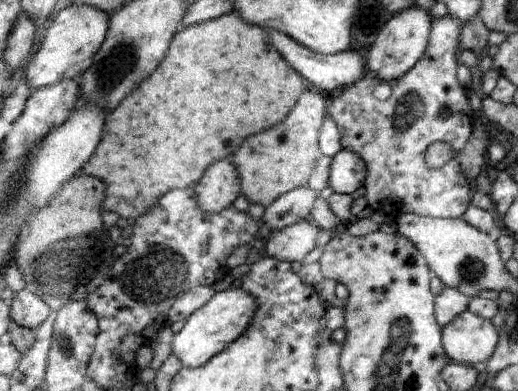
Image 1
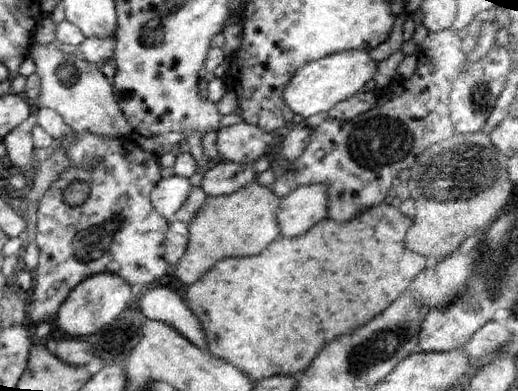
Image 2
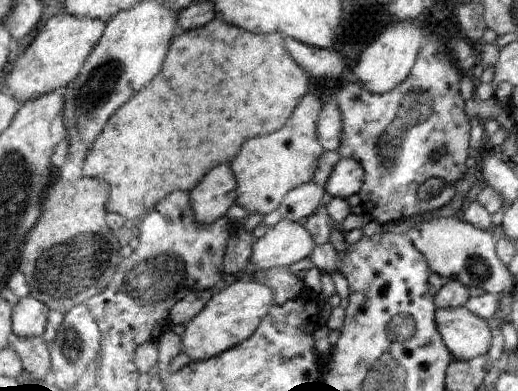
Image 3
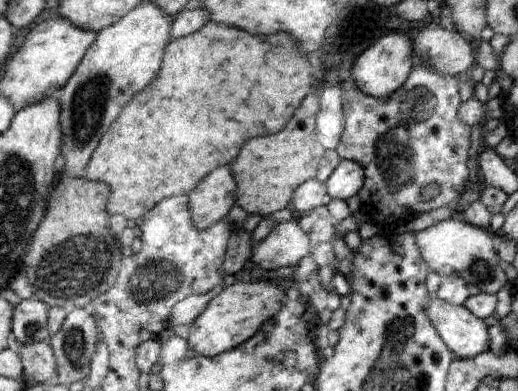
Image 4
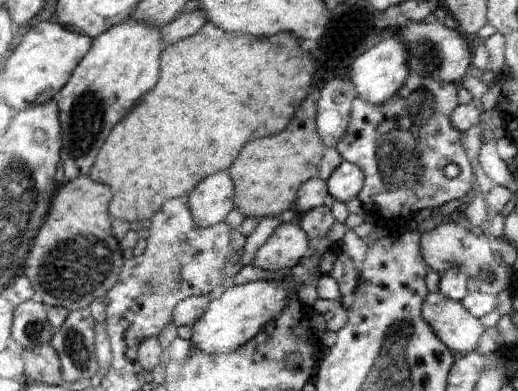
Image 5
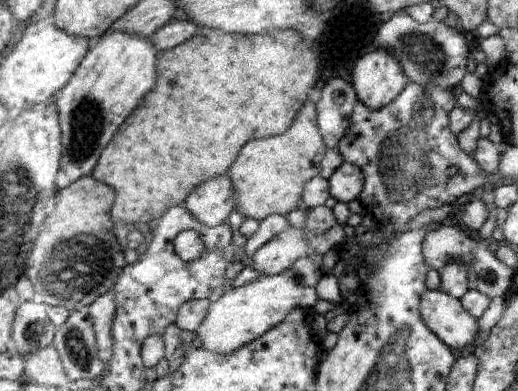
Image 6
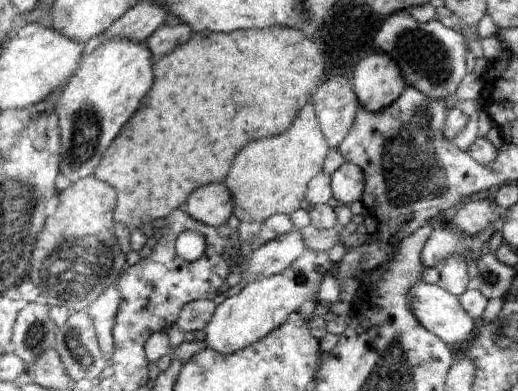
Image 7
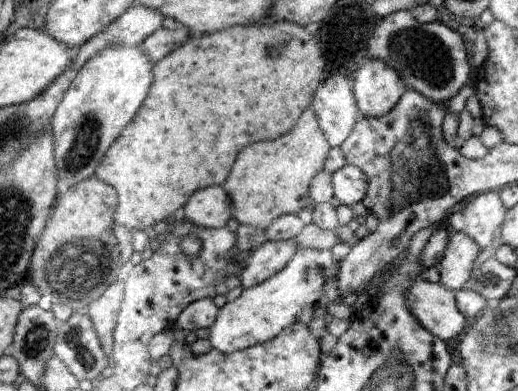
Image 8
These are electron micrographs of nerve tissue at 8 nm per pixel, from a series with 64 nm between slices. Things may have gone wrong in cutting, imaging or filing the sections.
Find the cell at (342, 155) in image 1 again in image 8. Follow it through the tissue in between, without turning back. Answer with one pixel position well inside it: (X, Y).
(350, 184)

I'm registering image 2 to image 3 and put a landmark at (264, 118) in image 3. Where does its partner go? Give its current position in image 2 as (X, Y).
(236, 270)

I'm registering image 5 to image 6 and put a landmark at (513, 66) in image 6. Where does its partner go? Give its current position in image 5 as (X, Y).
(513, 66)

